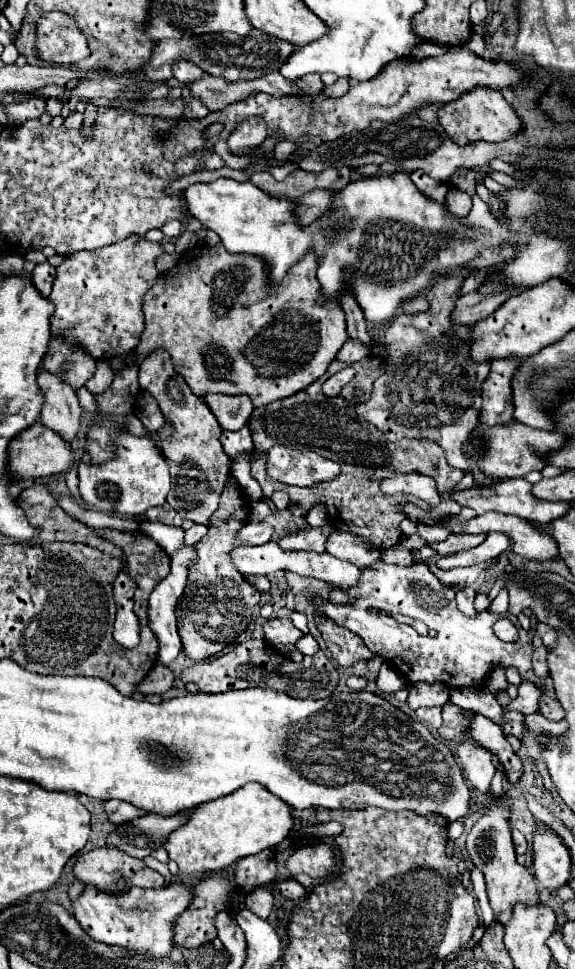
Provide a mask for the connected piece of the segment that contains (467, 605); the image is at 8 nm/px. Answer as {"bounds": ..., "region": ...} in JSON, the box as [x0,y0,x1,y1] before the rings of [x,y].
{"bounds":[457,587,477,617],"region":[[[473,587],[457,589],[457,607],[467,617],[475,617],[477,615],[477,611],[475,611],[475,595],[477,595],[477,591]]]}

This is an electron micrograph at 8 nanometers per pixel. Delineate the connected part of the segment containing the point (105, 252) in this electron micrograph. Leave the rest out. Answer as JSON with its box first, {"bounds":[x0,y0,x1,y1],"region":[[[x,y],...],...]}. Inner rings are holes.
{"bounds":[47,237,163,361],"region":[[[127,237],[113,245],[105,245],[93,251],[77,251],[63,259],[57,267],[57,277],[53,281],[53,291],[47,297],[55,305],[51,317],[51,337],[63,339],[69,345],[83,347],[93,359],[107,361],[117,355],[125,355],[137,347],[143,331],[143,295],[157,283],[159,271],[155,261],[163,255],[161,243],[151,243],[145,237]]]}

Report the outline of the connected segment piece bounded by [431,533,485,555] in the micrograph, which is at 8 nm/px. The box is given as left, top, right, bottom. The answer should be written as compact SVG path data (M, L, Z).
M451 533L445 541L437 541L431 543L431 547L439 553L439 555L447 555L447 553L457 553L457 551L465 551L471 547L477 547L479 543L485 541L485 535L455 535Z

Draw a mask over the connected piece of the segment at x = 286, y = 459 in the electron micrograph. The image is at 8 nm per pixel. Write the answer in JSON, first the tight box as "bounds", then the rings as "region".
{"bounds":[267,445,341,487],"region":[[[275,445],[267,451],[267,473],[290,486],[311,487],[315,483],[335,479],[341,471],[339,463],[325,459],[313,451],[297,451]]]}

